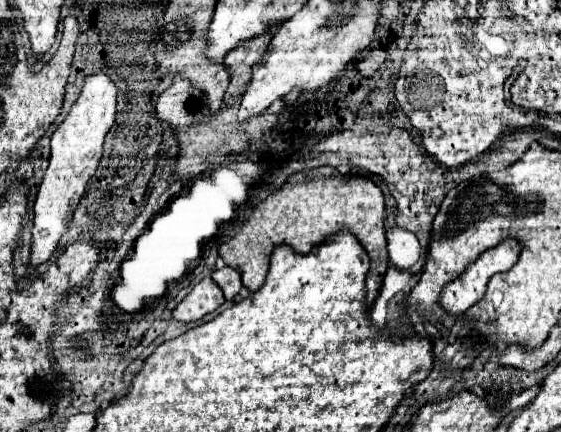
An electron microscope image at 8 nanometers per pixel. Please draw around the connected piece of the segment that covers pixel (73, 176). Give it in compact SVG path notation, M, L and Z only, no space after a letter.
M97 71L85 79L79 99L73 103L65 121L51 135L49 167L45 171L45 177L41 181L41 187L35 199L29 273L33 271L35 265L45 263L53 255L61 235L67 231L73 211L85 193L85 185L99 167L101 153L103 153L103 139L115 121L115 107L117 107L117 87L105 71Z

